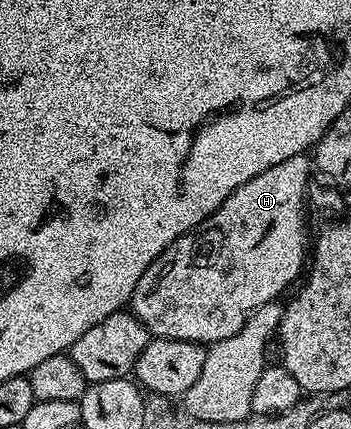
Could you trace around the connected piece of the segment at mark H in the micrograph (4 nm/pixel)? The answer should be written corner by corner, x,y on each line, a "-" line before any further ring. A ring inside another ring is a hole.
307,154
295,155
270,165
266,173
258,173
246,185
234,189
209,219
173,241
142,273
132,294
131,314
157,339
211,345
238,333
260,306
279,300
300,270
301,275
305,270
304,213
313,175
313,160

